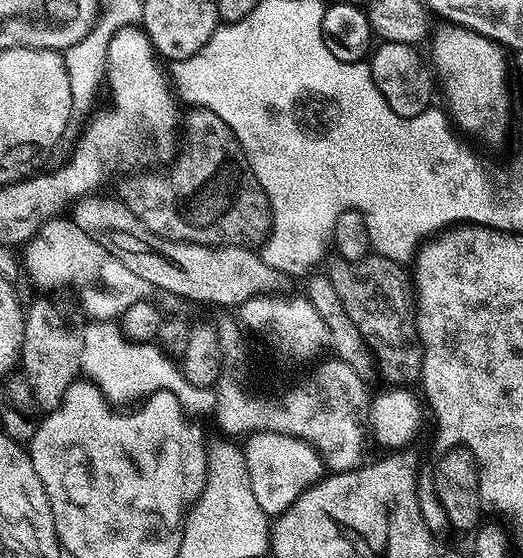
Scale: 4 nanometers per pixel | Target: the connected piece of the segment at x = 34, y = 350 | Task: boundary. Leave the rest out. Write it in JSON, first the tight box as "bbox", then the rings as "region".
{"bbox":[19,299,83,412],"region":[[[35,299],[23,316],[25,333],[19,354],[21,374],[29,381],[37,405],[44,412],[52,411],[63,400],[65,389],[80,378],[83,333],[80,324],[70,323],[67,315],[51,299]]]}

